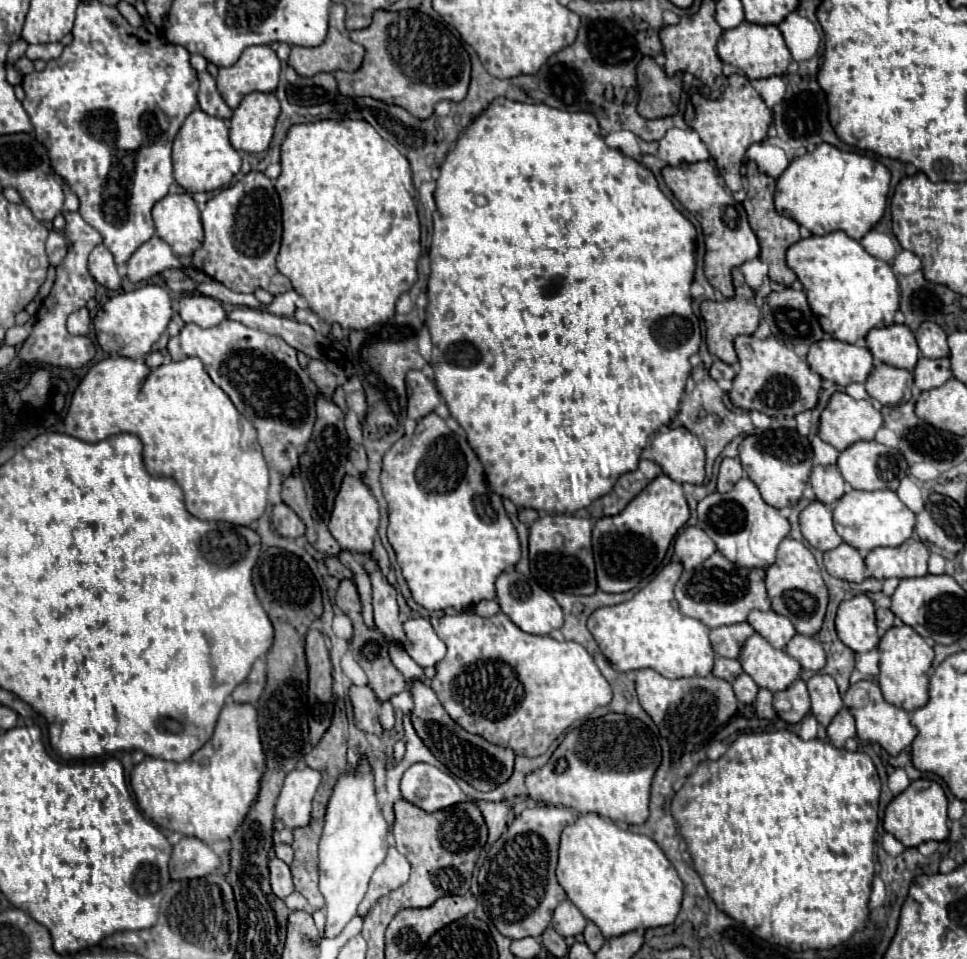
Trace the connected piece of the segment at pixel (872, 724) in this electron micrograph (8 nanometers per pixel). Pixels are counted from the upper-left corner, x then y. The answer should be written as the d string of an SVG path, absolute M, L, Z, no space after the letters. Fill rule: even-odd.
M858 681L854 685L850 685L850 689L846 691L844 697L844 705L848 707L848 711L854 715L856 719L856 729L858 729L858 737L862 741L870 741L870 743L880 743L882 749L886 749L892 757L900 755L918 735L918 729L912 725L910 721L910 713L906 713L900 707L890 705L882 693L876 681Z

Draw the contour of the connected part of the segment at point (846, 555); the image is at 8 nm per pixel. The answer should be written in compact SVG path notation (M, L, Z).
M848 543L838 545L824 553L824 567L832 577L844 579L848 583L862 583L866 579L866 563L858 549Z

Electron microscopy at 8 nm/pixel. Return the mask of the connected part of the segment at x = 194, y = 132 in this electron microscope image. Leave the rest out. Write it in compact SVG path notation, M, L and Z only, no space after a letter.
M194 109L182 123L174 139L172 161L174 161L174 179L188 193L220 189L228 185L232 177L240 171L240 153L230 145L226 121L206 115L202 109Z

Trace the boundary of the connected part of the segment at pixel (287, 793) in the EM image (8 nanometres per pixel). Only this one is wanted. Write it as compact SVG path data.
M294 769L276 799L276 817L286 827L306 827L310 821L312 797L320 785L320 773L316 769Z

